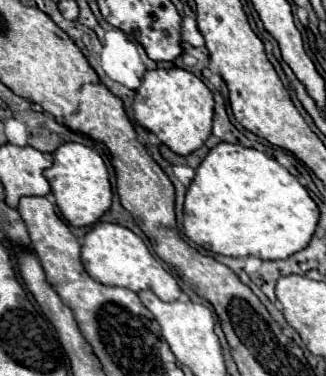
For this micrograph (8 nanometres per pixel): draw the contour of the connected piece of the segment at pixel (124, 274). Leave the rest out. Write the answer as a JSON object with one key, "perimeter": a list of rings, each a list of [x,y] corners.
{"perimeter":[[[96,223],[86,235],[82,245],[82,263],[86,273],[104,285],[118,285],[132,291],[152,289],[162,301],[176,301],[180,297],[180,287],[172,273],[168,273],[148,251],[146,243],[134,235],[130,229],[116,223]]]}

